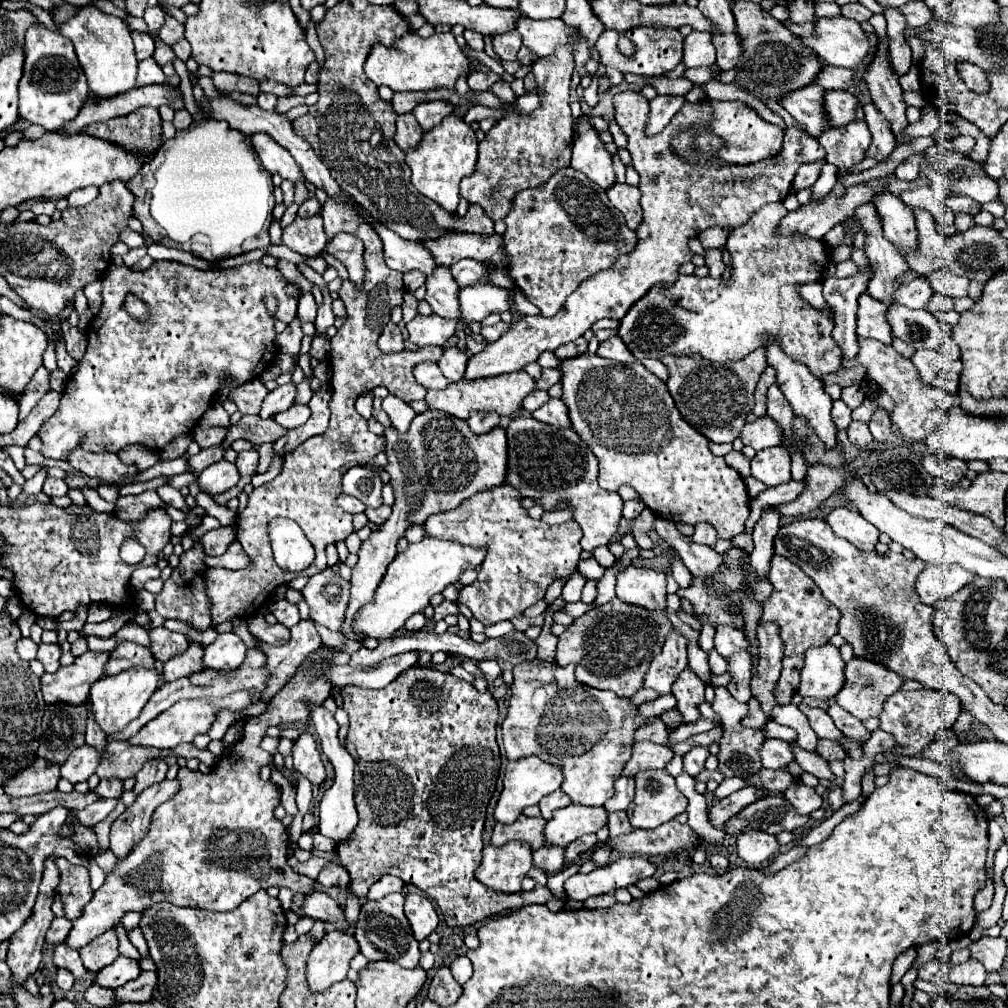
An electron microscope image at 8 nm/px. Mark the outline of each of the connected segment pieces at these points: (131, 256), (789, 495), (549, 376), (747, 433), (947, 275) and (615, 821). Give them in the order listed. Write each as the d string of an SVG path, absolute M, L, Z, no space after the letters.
M145 246L133 248L133 250L129 250L129 252L123 256L123 264L125 264L125 266L133 266L133 264L139 262L145 254L147 254L147 248L145 248Z
M785 482L785 484L779 484L779 486L773 486L773 488L767 488L763 490L761 494L757 494L753 498L753 504L751 504L751 514L749 514L749 520L745 523L745 530L750 532L750 526L754 526L761 516L761 512L765 510L765 506L771 506L771 504L785 504L785 502L793 502L805 488L805 482Z
M543 368L541 370L541 378L535 380L535 384L537 384L537 390L547 390L549 386L557 384L559 380L561 380L559 368Z
M759 418L753 424L745 424L745 428L741 430L739 438L745 446L751 446L755 450L765 450L771 446L779 446L781 444L781 428L777 426L777 422L773 418Z
M937 270L937 272L929 274L927 280L931 282L933 290L939 292L939 294L945 294L945 296L949 296L949 298L967 296L969 280L965 280L965 276L955 276L955 274L951 274L951 272Z
M625 812L609 814L609 824L607 826L609 826L609 838L621 836L621 834L629 834L629 830L633 830Z

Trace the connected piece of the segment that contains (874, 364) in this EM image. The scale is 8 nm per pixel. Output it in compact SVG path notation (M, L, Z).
M857 338L857 342L859 342L857 360L843 360L843 366L847 368L863 366L865 374L891 396L895 408L889 410L889 420L897 428L897 432L907 440L919 442L925 440L933 430L939 430L939 424L945 424L947 410L955 404L955 398L935 386L921 384L913 362L903 358L893 346L881 344L877 340L861 340L861 338Z

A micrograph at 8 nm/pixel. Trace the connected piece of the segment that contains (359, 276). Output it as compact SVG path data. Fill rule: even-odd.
M341 232L339 236L327 240L325 248L319 254L331 254L333 258L341 260L349 272L351 282L361 286L365 274L365 262L363 262L363 244L357 236Z

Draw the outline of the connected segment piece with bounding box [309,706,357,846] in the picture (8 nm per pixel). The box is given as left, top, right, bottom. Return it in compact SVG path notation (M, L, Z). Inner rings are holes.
M309 706L309 710L311 710L311 720L315 722L323 752L327 754L327 758L331 760L331 764L335 768L335 784L323 794L323 800L321 800L321 806L319 806L319 834L331 838L333 844L339 846L339 844L351 840L353 828L357 826L357 810L355 810L355 800L353 800L353 768L355 768L355 760L337 738L339 724L335 722L333 714L323 706Z

